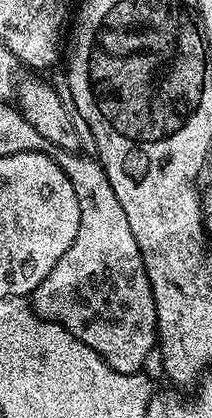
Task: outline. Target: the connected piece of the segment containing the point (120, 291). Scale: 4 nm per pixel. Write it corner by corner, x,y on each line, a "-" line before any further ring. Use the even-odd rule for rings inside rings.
61,150
54,152
55,162
67,174
77,193
77,201
81,205
81,225
77,229
77,237
73,237
73,245
65,249
65,257
61,257
61,261
53,265
53,273
49,273
49,277
37,285
29,302
31,309
41,318
48,319
50,323
60,323
66,331
73,333
77,341
89,345
89,349
96,351
110,367
117,369
117,373
137,375
148,366
147,358
157,347
157,309
153,289
141,261
141,249
137,249
133,229
129,229
125,209
121,209
121,201
117,201
117,193
113,193
109,177
98,158
91,156
90,159
83,154

